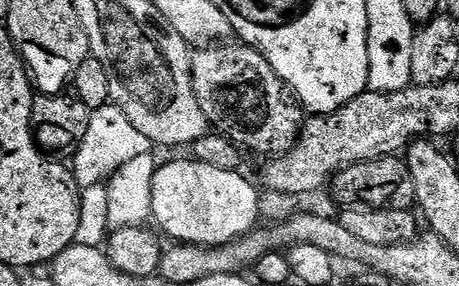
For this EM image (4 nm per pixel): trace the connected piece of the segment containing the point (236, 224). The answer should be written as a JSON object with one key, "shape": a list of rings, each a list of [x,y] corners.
{"shape":[[[194,157],[187,158],[188,159],[176,159],[173,163],[161,162],[154,173],[154,185],[152,186],[152,219],[154,223],[157,223],[155,226],[159,228],[165,236],[168,234],[169,237],[172,238],[172,241],[176,243],[193,243],[199,247],[221,247],[223,243],[241,239],[247,231],[251,231],[253,227],[257,226],[259,219],[256,218],[260,215],[260,195],[252,188],[250,180],[243,179],[243,177],[240,176],[241,172],[239,170],[227,171],[226,169],[214,169],[214,165],[199,163]]]}

